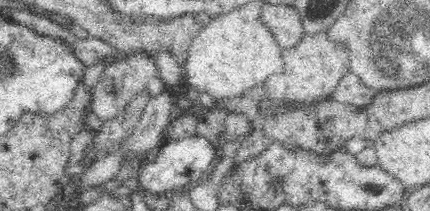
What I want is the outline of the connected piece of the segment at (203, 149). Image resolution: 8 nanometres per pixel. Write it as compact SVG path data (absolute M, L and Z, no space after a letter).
M198 134L176 140L163 142L153 156L147 160L139 171L139 184L142 188L154 194L168 194L180 192L182 186L198 179L208 171L208 167L216 159L214 143Z

